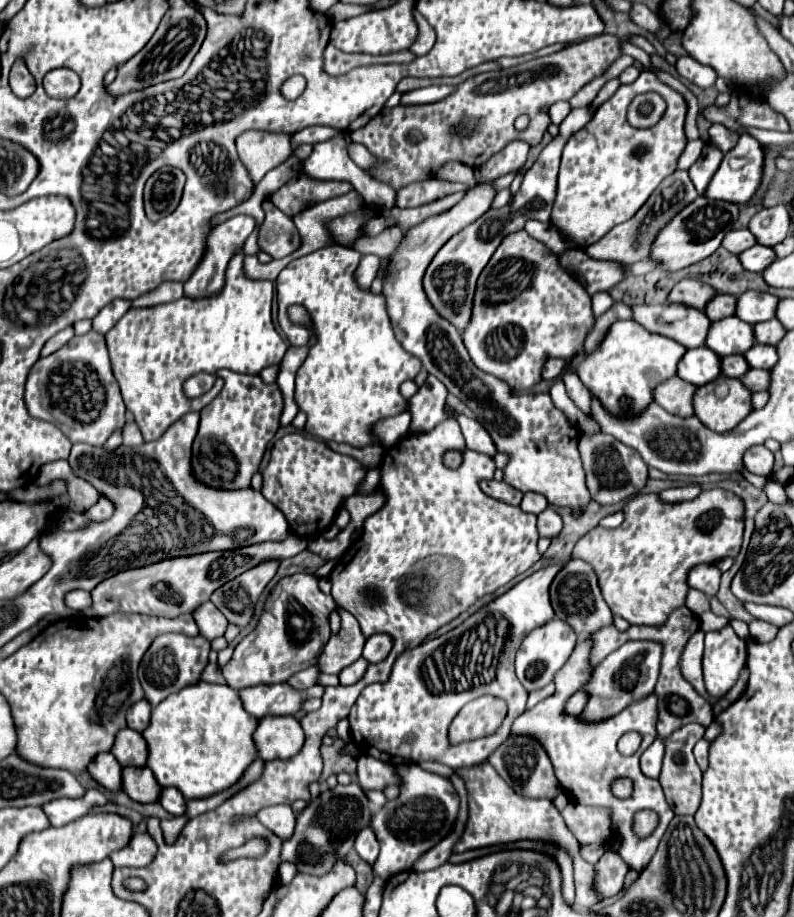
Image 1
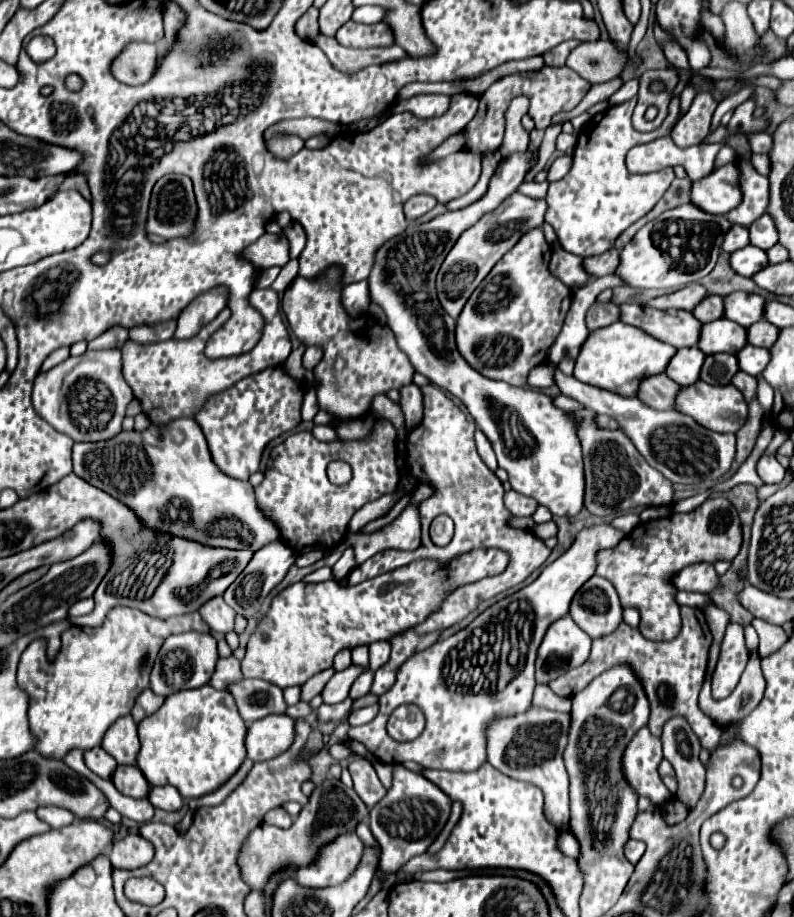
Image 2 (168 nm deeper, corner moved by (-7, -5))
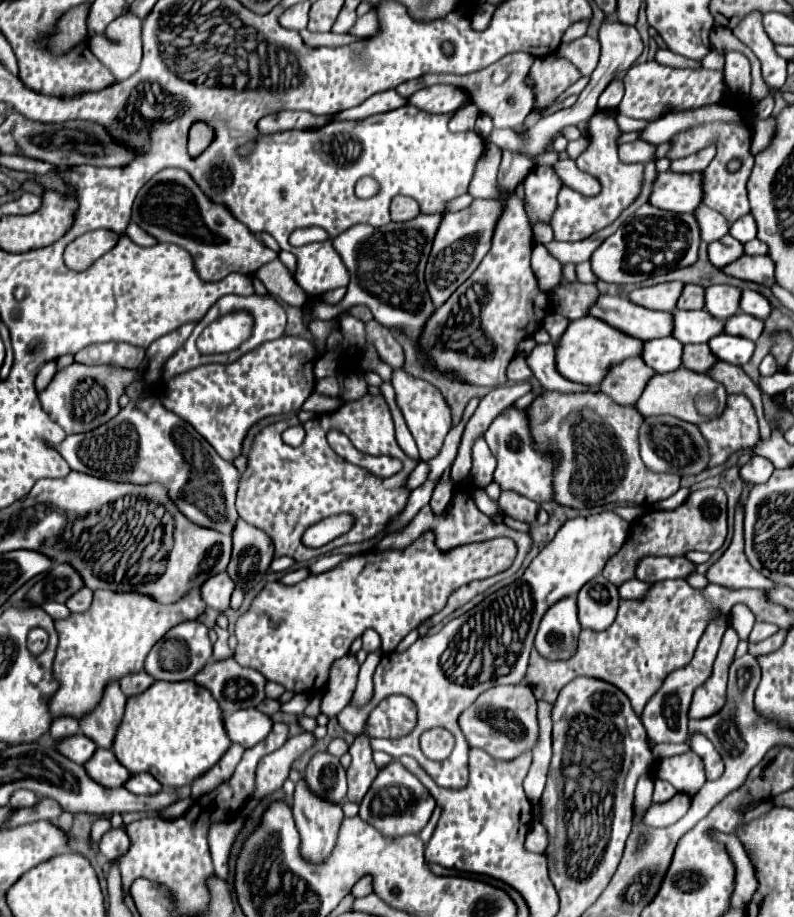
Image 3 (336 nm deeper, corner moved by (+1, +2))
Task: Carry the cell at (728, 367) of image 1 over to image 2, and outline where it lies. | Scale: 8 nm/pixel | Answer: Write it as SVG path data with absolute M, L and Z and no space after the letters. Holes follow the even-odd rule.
M710 354L704 360L700 380L708 384L728 384L738 370L740 368L734 354Z

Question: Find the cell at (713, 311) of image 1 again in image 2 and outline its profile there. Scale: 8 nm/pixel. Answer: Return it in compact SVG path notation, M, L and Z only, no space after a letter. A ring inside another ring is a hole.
M706 296L696 308L694 308L694 316L704 324L704 322L714 322L722 318L722 298L720 296Z

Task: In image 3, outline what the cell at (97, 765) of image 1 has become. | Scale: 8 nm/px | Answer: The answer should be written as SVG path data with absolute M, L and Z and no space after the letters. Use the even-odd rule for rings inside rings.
M78 733L78 735L72 735L70 739L60 739L58 743L54 743L56 751L70 757L70 761L78 763L78 765L84 765L96 751L96 743L90 741L86 735Z

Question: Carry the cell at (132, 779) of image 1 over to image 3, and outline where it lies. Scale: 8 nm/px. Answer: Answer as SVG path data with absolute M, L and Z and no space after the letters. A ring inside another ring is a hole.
M96 749L96 753L90 757L90 763L84 767L86 773L90 773L90 779L102 783L102 787L122 787L130 777L126 767L118 763L110 749Z

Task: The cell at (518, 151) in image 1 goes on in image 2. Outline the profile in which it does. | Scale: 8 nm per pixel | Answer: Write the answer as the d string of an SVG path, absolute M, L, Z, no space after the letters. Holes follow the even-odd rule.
M416 194L414 198L410 198L406 204L404 204L404 214L406 214L406 220L414 220L422 214L426 214L428 210L432 210L436 204L436 200L428 194Z

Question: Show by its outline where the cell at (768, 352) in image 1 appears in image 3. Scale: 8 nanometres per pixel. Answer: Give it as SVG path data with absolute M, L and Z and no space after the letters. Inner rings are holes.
M726 333L710 339L708 347L710 347L710 351L714 351L714 355L718 355L720 361L726 361L732 365L744 365L750 359L750 355L754 353L752 341L746 341L742 337L732 337Z

